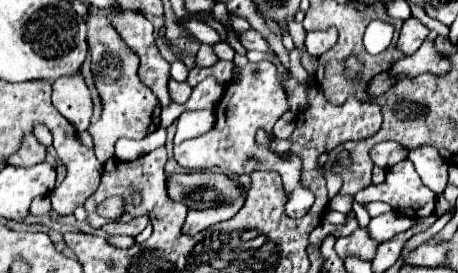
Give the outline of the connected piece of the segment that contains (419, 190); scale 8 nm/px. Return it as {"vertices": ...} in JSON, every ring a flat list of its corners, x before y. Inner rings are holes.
{"vertices":[[408,159,391,167,381,185,369,185,367,189,361,189,355,195,355,201,383,201,389,203,397,213,411,219,429,217,435,209,435,193,421,183,421,177]]}

